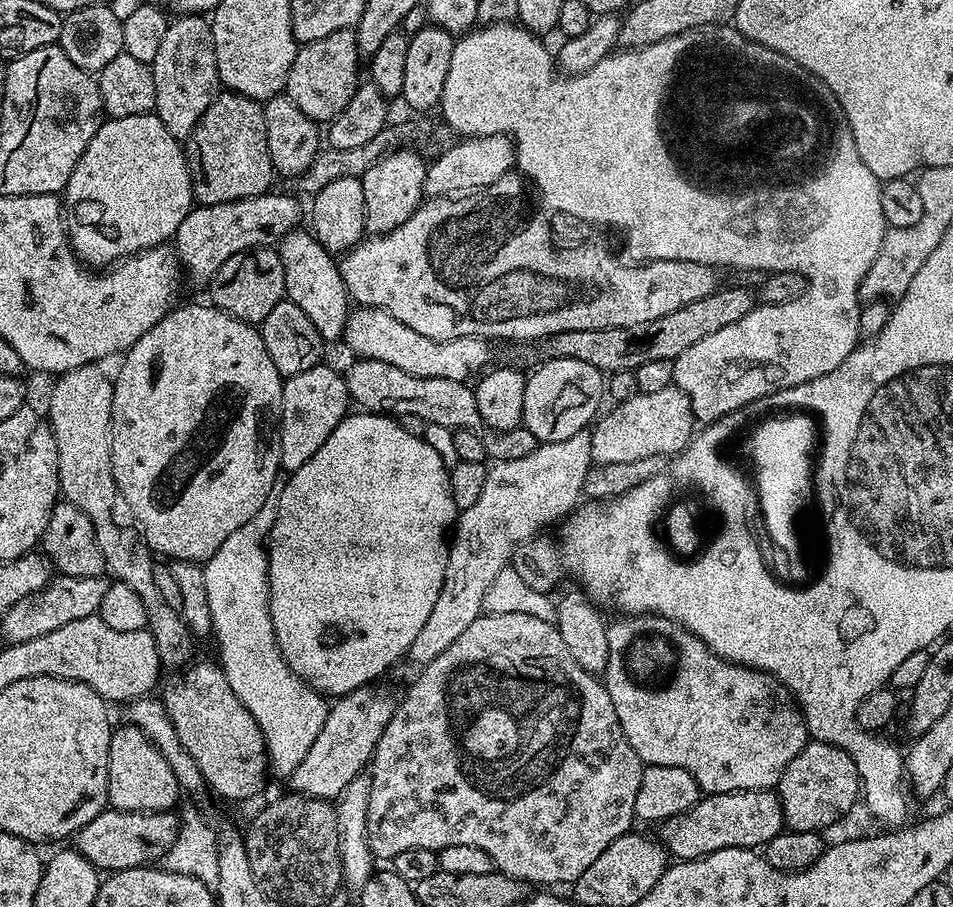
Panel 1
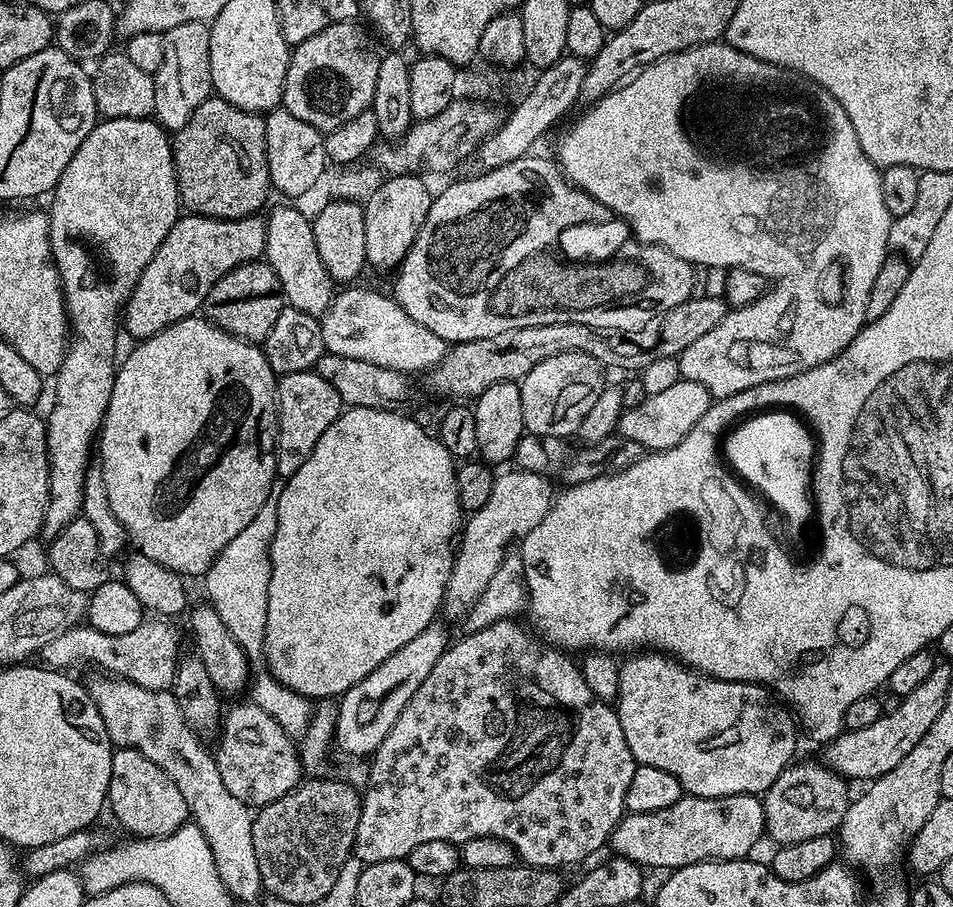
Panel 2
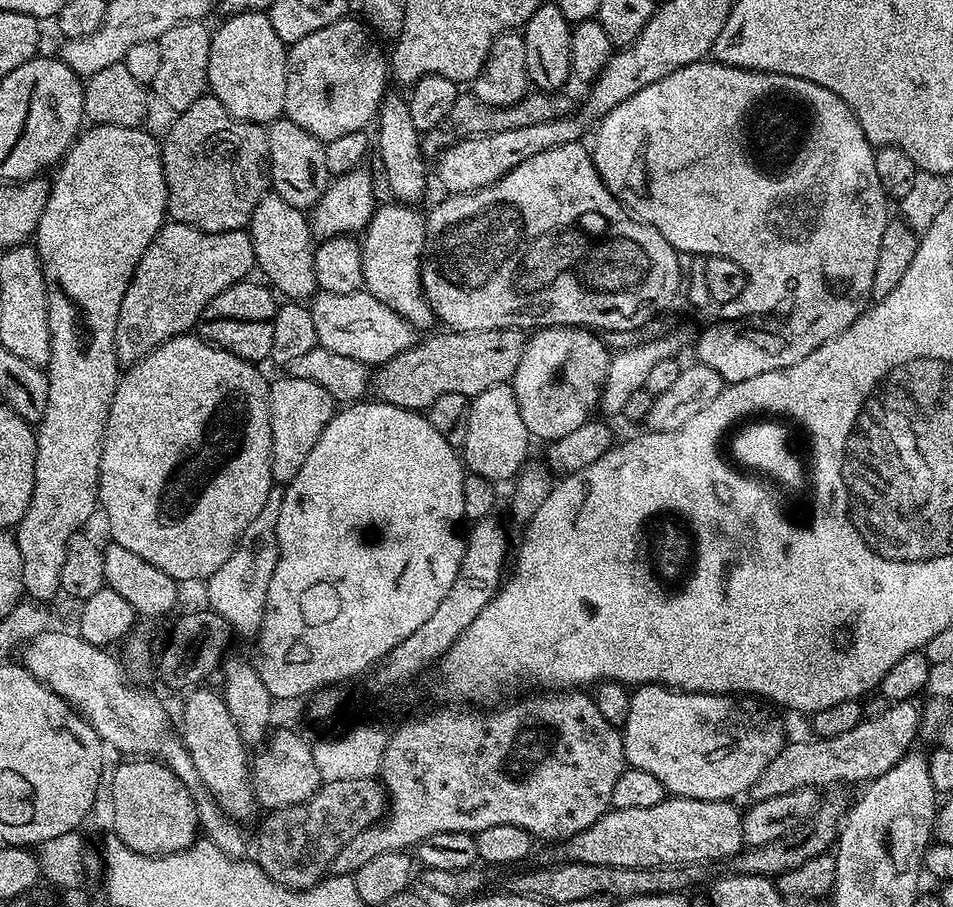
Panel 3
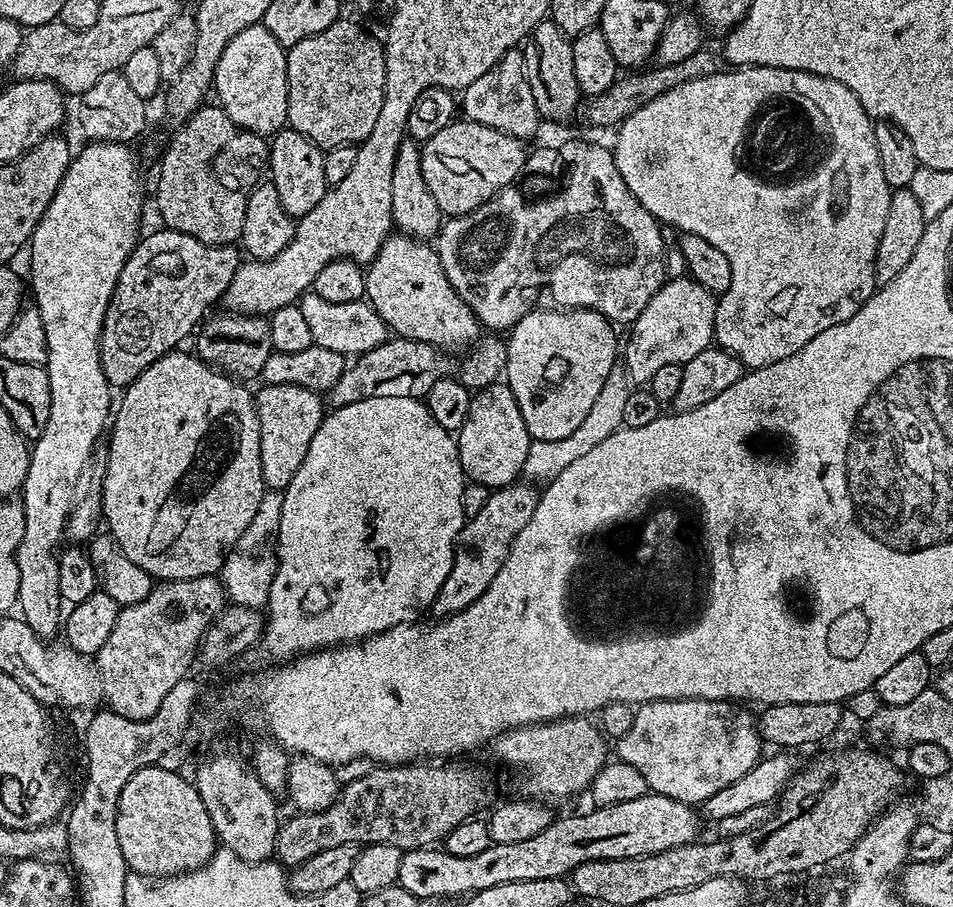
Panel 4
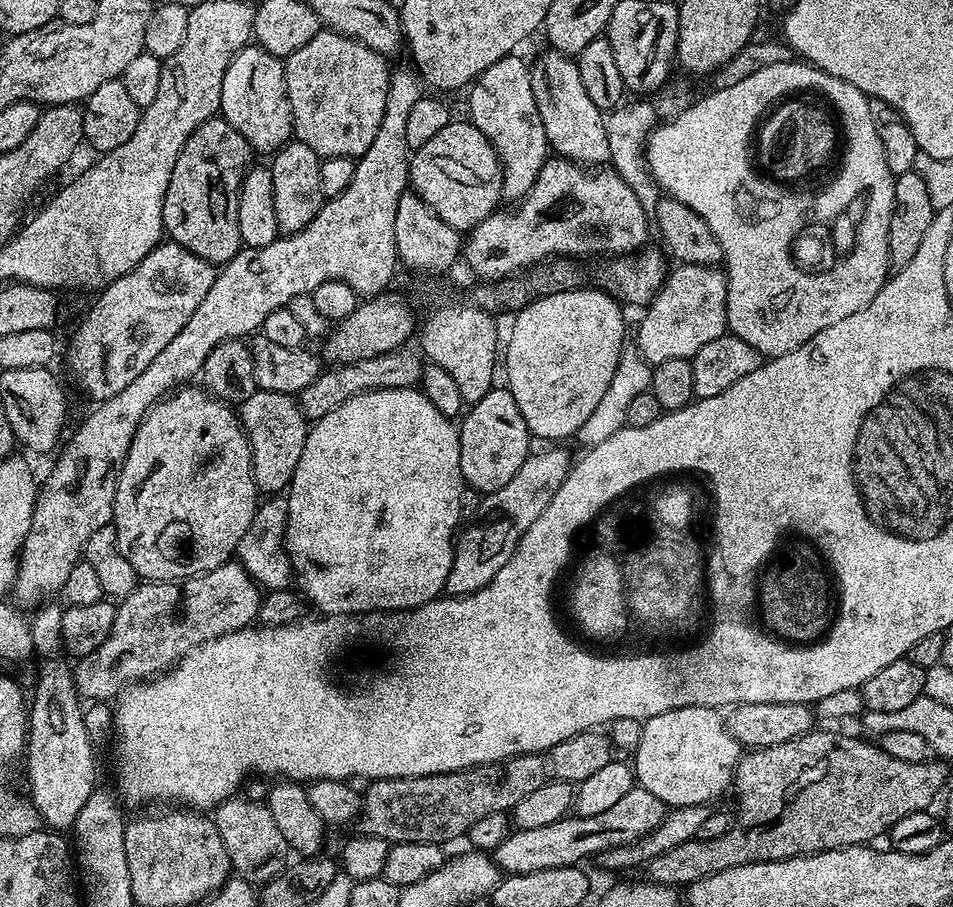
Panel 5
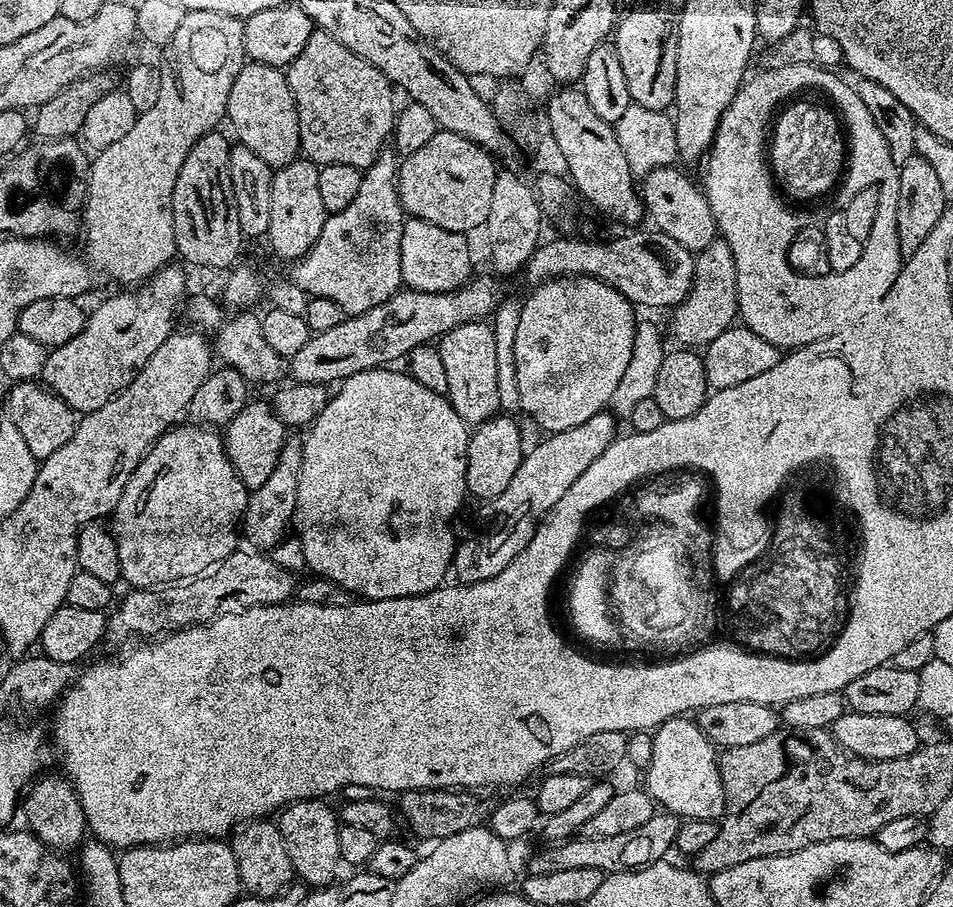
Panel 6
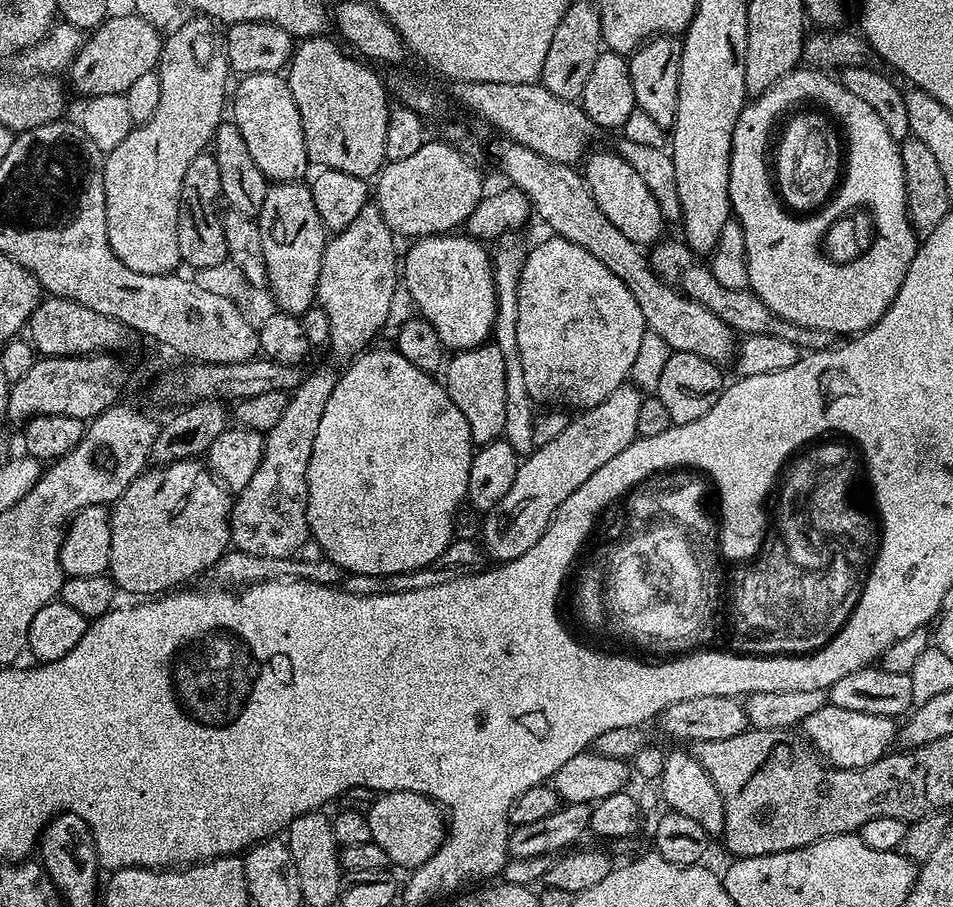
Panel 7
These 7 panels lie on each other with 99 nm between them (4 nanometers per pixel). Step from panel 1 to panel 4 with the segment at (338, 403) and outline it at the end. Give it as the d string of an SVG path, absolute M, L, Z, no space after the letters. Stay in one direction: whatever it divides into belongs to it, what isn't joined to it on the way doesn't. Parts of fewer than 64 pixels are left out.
M264 384L261 389L255 398L262 442L262 478L265 489L283 490L298 474L298 466L302 466L302 458L306 458L306 450L310 450L310 442L324 420L326 404L321 393L306 390L306 386Z

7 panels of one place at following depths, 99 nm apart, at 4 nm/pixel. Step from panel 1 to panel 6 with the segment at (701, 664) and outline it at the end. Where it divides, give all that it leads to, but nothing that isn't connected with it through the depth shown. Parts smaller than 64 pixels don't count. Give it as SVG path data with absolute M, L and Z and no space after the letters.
M687 715L675 716L655 729L654 758L646 769L646 791L665 813L684 820L715 820L724 815L724 787L718 749L702 734L699 723Z

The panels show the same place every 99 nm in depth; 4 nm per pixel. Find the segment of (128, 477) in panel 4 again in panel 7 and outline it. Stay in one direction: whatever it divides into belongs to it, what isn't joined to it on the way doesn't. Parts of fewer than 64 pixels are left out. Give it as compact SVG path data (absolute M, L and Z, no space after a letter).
M199 459L194 460L175 460L172 464L163 466L152 466L141 472L137 480L121 494L120 499L116 501L111 509L112 513L112 533L110 534L110 562L108 563L108 572L117 589L121 593L133 592L136 598L152 598L157 594L167 593L169 590L179 589L187 580L195 578L199 572L215 569L220 557L229 551L230 541L232 539L232 506L234 500L227 488L216 479L208 470L207 463Z

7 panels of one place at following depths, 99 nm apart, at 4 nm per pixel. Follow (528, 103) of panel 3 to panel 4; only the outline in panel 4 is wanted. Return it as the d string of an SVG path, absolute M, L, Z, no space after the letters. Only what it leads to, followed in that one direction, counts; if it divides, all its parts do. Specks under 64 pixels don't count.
M701 50L690 54L690 58L684 58L682 62L652 66L647 70L636 70L631 74L621 75L614 82L614 86L610 86L610 90L581 99L578 112L581 117L584 115L586 123L593 124L596 128L610 127L611 129L613 126L619 126L626 118L630 118L634 110L646 106L646 102L654 102L654 98L666 94L666 90L674 86L682 86L682 82L690 82L694 78L706 78L718 74L725 71L725 68L726 61L723 55L716 53L715 56L712 52Z

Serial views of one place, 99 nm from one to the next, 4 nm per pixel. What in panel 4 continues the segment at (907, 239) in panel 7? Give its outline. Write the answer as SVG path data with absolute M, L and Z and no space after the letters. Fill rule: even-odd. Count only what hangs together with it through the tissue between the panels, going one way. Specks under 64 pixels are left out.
M736 66L736 67L733 67L733 68L732 68L732 69L731 69L731 70L725 70L725 71L723 71L723 72L719 72L719 73L718 73L718 74L712 74L712 75L710 75L710 76L707 76L707 77L706 77L706 78L694 78L694 79L693 79L693 80L691 80L691 81L690 81L690 82L682 82L682 86L674 86L674 87L673 87L673 88L671 88L671 89L670 89L670 90L666 90L666 94L662 94L662 95L661 95L661 96L659 96L659 97L658 97L658 98L654 98L654 102L646 102L646 106L642 106L642 107L641 107L641 108L639 108L639 109L638 109L638 110L634 110L634 114L630 114L630 118L626 118L626 119L625 119L625 120L623 120L623 122L622 122L622 123L620 123L620 124L619 124L619 126L618 126L618 127L617 127L617 128L616 128L616 129L615 129L615 132L616 132L616 144L615 144L615 143L614 143L614 147L613 147L613 148L612 148L612 156L613 156L613 158L614 158L614 159L616 159L616 165L617 165L617 166L618 166L618 174L622 174L622 182L626 182L626 186L630 186L630 194L634 194L634 198L638 198L638 202L642 202L642 206L646 206L646 210L650 210L650 214L651 214L651 215L652 215L652 217L654 217L654 218L655 218L655 220L659 220L659 221L660 221L660 223L661 223L661 225L664 225L664 226L667 226L667 227L668 227L668 224L669 224L669 226L670 226L670 227L672 227L672 228L677 228L677 230L678 230L678 231L677 231L677 233L680 233L680 234L687 234L687 235L690 235L690 236L697 236L697 237L698 237L698 238L702 238L702 239L703 239L703 240L705 240L705 241L706 241L706 242L710 242L710 246L718 246L718 250L722 250L722 254L726 254L726 258L727 258L727 259L728 259L728 260L729 260L729 262L730 262L730 278L731 278L731 279L732 279L732 281L731 281L731 282L730 282L730 290L729 290L729 291L728 291L728 292L727 292L727 293L726 293L726 294L724 294L724 295L721 295L721 296L720 296L720 297L719 297L719 299L717 299L717 301L716 301L716 313L715 313L715 314L714 314L714 340L715 340L715 343L716 343L716 344L717 344L717 345L719 345L719 347L722 347L722 348L724 348L724 349L726 349L726 350L727 350L727 351L728 351L728 352L729 352L729 353L730 353L730 354L734 354L734 355L735 355L735 356L737 356L737 358L738 358L738 359L740 359L740 363L741 363L741 364L743 364L743 365L744 365L744 367L745 367L745 369L748 369L748 370L751 370L751 369L753 369L753 368L765 368L765 367L766 367L766 366L770 366L770 365L771 365L771 364L773 364L773 363L774 363L774 362L782 362L782 358L790 358L790 357L791 357L791 356L793 356L793 354L795 354L795 352L797 352L797 351L798 351L798 350L802 350L802 346L806 346L806 342L810 342L810 338L814 338L814 337L815 337L815 336L817 336L817 335L818 335L818 334L822 334L822 330L830 330L830 326L838 326L838 325L839 325L839 324L841 324L841 323L842 323L842 322L846 322L846 321L847 321L847 320L848 320L848 319L849 319L849 318L851 318L851 316L852 316L852 315L853 315L853 314L854 314L854 313L855 313L855 312L856 312L856 311L857 311L857 310L858 310L858 309L859 309L859 308L861 308L861 307L862 307L862 306L863 306L863 304L864 304L864 303L866 303L866 302L867 302L867 301L868 301L868 300L869 300L869 299L870 299L870 297L872 297L872 293L873 293L873 292L875 292L875 291L876 291L876 289L877 289L877 287L878 287L878 285L877 285L877 282L876 282L876 255L877 255L877 254L878 254L878 242L879 242L879 241L880 241L880 239L881 239L881 238L882 238L882 230L883 230L883 229L884 229L884 228L883 228L883 227L882 227L882 226L881 226L881 224L880 224L880 220L864 220L864 216L886 216L886 214L887 214L887 213L888 213L888 211L887 211L887 210L885 210L885 208L884 208L884 200L890 200L890 198L891 198L891 197L892 197L892 193L893 193L893 189L891 189L891 188L889 188L889 186L888 186L888 183L887 183L887 182L886 182L886 174L882 174L882 162L878 162L878 142L877 142L877 141L876 141L876 139L875 139L875 138L874 138L874 130L875 130L875 129L876 129L876 124L875 124L875 123L874 123L874 121L873 121L873 119L872 119L872 117L871 117L871 116L868 116L868 115L867 115L867 114L866 114L866 110L865 110L865 109L864 109L864 107L863 107L863 106L862 106L862 102L858 102L858 98L854 98L854 94L853 94L853 93L852 93L852 92L850 92L850 91L846 91L846 89L845 89L845 88L844 88L844 87L843 87L843 86L842 86L842 85L840 85L840 84L836 84L836 83L835 83L835 82L833 82L833 81L832 81L832 80L831 80L831 79L830 79L830 78L826 78L826 77L825 77L825 76L819 76L819 75L818 75L818 74L810 74L810 73L809 73L809 72L803 72L803 71L802 71L802 70L790 70L790 69L789 69L789 68L758 68L758 67L755 67L755 66ZM840 95L844 95L844 120L843 120L843 116L842 116L842 114L841 114L841 113L840 113L840 112L839 112L839 110L838 110L838 109L836 109L836 103L838 103L838 102L839 102L839 100L840 100ZM841 116L842 116L842 136L843 136L843 132L844 132L844 144L843 144L843 140L842 140L842 136L841 136L841 133L840 133L840 132L839 132L839 131L837 131L837 132L824 132L824 128L838 128L838 124L828 124L828 120L837 120L837 121L839 121L839 120L840 120L840 119L841 119ZM771 118L773 118L773 119L775 119L775 120L781 120L781 121L783 121L783 125L785 125L785 126L786 126L786 130L787 130L787 131L788 131L788 133L789 133L789 134L791 134L791 136L792 136L792 138L793 138L793 144L795 144L795 145L796 145L796 156L795 156L795 159L794 159L794 160L792 160L792 164L789 164L789 166L788 166L788 168L784 168L784 169L774 169L774 168L770 168L770 167L767 167L767 165L764 165L764 163L763 163L763 162L762 162L762 161L761 161L761 160L760 160L760 152L759 152L759 150L758 150L758 133L760 133L760 125L762 125L762 124L763 124L763 123L764 123L764 120L767 120L767 119L771 119ZM816 144L833 144L833 146L834 146L834 147L836 147L836 148L837 148L837 149L839 149L839 148L840 148L840 147L841 147L841 144L842 144L842 151L840 151L840 150L837 150L837 152L836 152L836 153L835 153L835 154L834 154L834 155L833 155L833 156L832 156L832 160L824 160L824 148L816 148ZM832 200L836 200L836 208L844 208L844 212L840 212L840 216L836 216L836 212L828 212L828 208L832 208Z

